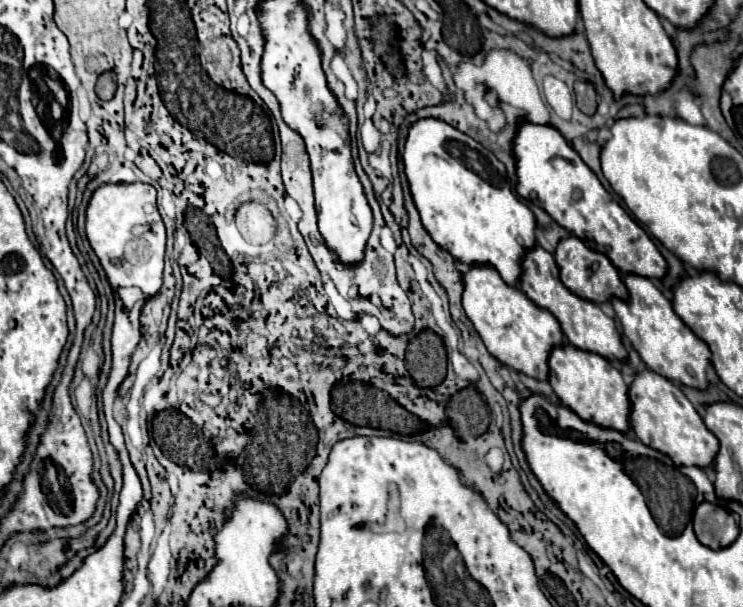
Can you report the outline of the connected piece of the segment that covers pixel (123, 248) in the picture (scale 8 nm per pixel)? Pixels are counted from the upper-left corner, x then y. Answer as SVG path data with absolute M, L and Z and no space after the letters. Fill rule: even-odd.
M106 184L100 186L88 204L86 210L86 236L90 240L90 246L94 248L96 256L100 258L100 264L104 266L108 280L112 288L122 288L122 286L136 286L144 292L146 298L156 296L160 286L162 286L162 270L164 270L164 250L166 250L166 228L162 222L162 216L156 208L156 188L150 184ZM130 242L136 242L138 248L138 260L132 258L132 246ZM148 242L148 256L142 254L144 244Z

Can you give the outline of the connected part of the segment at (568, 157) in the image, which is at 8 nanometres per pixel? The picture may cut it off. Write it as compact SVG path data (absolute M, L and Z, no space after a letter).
M528 120L518 122L512 140L516 162L516 192L548 212L560 226L570 230L590 248L602 252L624 274L640 274L646 278L662 278L666 262L648 238L648 234L614 202L614 198L600 184L596 174L582 162L578 152L552 124L534 124Z

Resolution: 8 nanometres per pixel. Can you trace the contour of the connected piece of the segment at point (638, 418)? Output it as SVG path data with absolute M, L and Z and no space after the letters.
M642 370L634 376L630 388L630 426L638 440L666 452L676 464L694 464L698 468L710 466L718 452L718 438L704 426L700 414L694 410L682 390L658 372Z

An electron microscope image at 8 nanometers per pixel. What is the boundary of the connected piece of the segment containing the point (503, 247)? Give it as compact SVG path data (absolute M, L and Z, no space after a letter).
M422 118L408 128L402 162L412 200L430 238L470 266L492 264L506 284L516 286L518 256L522 248L536 244L536 220L506 178L504 164L474 138L434 118Z

